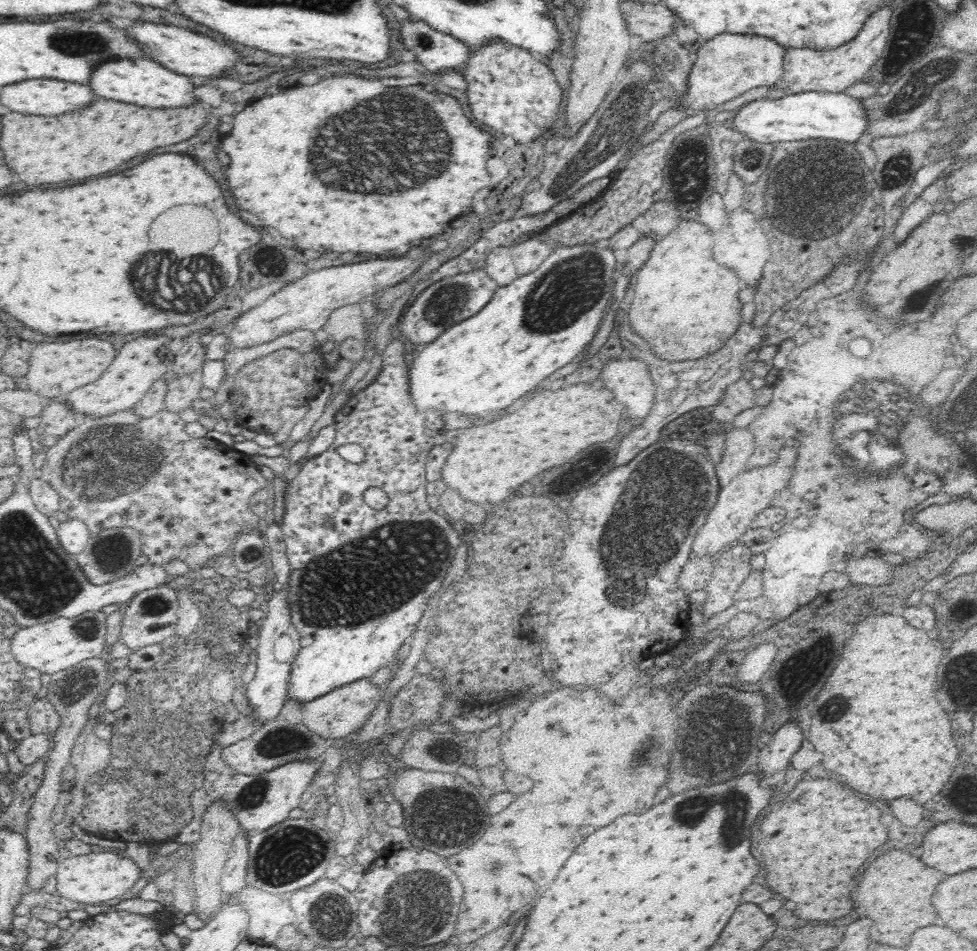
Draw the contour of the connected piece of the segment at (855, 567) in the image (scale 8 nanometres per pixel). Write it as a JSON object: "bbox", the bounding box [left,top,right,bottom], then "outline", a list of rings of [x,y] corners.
{"bbox":[842,557,893,586],"outline":[[[862,557],[857,560],[848,560],[848,564],[842,564],[846,566],[846,574],[850,577],[850,580],[853,584],[856,585],[872,585],[880,586],[884,584],[890,584],[893,580],[893,565],[886,563],[880,557]]]}

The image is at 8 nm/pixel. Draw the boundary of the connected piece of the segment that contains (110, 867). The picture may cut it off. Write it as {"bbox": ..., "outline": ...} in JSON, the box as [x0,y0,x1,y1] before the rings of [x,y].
{"bbox":[55,850,144,904],"outline":[[[113,850],[112,852],[93,852],[64,858],[59,862],[55,878],[56,893],[68,900],[79,903],[102,904],[104,901],[126,894],[144,874],[140,866],[128,855]]]}

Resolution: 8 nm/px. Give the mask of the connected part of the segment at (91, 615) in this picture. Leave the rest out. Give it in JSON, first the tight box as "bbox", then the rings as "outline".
{"bbox":[11,610,107,675],"outline":[[[101,610],[86,612],[76,618],[56,618],[44,624],[18,629],[11,638],[11,651],[19,663],[41,673],[53,675],[82,663],[86,658],[100,656],[107,647],[106,618]]]}

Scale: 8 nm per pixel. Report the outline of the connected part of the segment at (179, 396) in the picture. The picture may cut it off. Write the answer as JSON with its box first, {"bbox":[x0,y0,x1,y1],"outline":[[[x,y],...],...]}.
{"bbox":[164,369,203,412],"outline":[[[197,369],[193,373],[178,376],[167,386],[164,406],[172,412],[178,412],[182,408],[191,406],[192,401],[199,398],[203,388],[203,369]]]}

